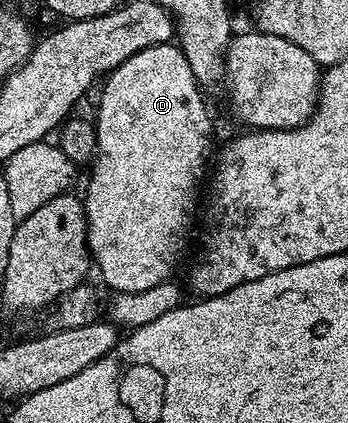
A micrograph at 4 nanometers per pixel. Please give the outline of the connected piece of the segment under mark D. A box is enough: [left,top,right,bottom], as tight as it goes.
[83,42,213,293]

